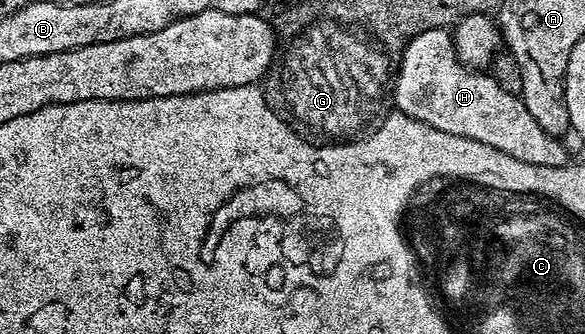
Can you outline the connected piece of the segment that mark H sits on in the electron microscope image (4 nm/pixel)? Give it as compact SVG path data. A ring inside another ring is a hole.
M430 30L413 36L407 42L397 62L397 73L393 78L393 106L398 113L407 114L410 118L421 120L433 128L449 132L453 136L465 136L491 148L497 148L517 160L525 160L525 164L550 164L555 168L568 165L567 150L558 137L552 136L533 120L529 108L523 106L522 97L518 93L510 94L508 87L500 84L498 77L487 75L478 69L467 66L457 56L455 39L447 30Z

